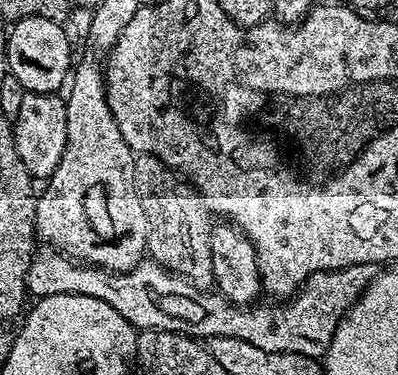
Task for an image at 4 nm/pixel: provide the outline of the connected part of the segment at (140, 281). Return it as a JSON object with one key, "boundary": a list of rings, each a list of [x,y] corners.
{"boundary":[[[42,253],[33,256],[28,272],[28,291],[33,298],[90,295],[90,299],[110,303],[110,307],[114,307],[114,311],[118,311],[118,315],[122,315],[122,319],[129,321],[137,330],[161,329],[183,333],[193,339],[242,339],[242,343],[254,343],[254,347],[262,347],[262,351],[293,353],[317,359],[323,358],[334,339],[334,331],[338,331],[338,323],[366,291],[366,287],[370,287],[378,272],[377,266],[370,263],[322,271],[307,277],[287,304],[260,303],[248,308],[230,303],[219,291],[194,287],[151,259],[141,261],[129,273],[111,273],[109,269],[83,264],[63,253]]]}

